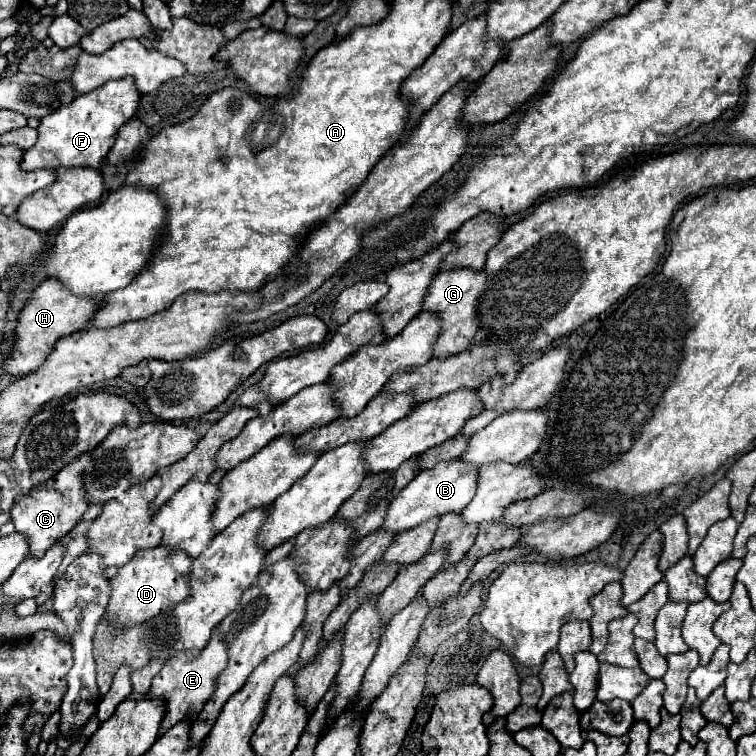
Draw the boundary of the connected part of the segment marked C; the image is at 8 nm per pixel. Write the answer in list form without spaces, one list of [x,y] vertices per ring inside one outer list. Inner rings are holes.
[[[92,452],[78,456],[74,462],[66,464],[54,478],[42,482],[42,486],[34,486],[26,496],[18,496],[12,506],[12,522],[16,532],[26,534],[30,544],[30,556],[44,554],[56,540],[64,538],[84,516],[88,510],[86,490],[84,490],[84,470],[92,464]]]

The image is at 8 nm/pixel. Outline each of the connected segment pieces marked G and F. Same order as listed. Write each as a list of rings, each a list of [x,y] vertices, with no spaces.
[[[472,268],[444,270],[438,274],[438,278],[434,278],[422,306],[424,310],[432,310],[442,318],[442,332],[434,344],[434,356],[444,358],[450,354],[458,354],[472,344],[472,338],[480,328],[478,302],[486,284],[488,284],[488,274],[484,270],[472,270]]]
[[[126,76],[120,80],[110,80],[104,86],[78,96],[74,102],[58,108],[54,114],[48,114],[40,120],[38,142],[24,152],[22,170],[38,168],[72,168],[88,166],[100,168],[106,164],[106,154],[114,146],[114,136],[118,130],[134,118],[140,104],[140,92],[134,86],[134,78]]]

